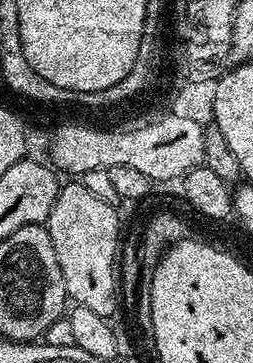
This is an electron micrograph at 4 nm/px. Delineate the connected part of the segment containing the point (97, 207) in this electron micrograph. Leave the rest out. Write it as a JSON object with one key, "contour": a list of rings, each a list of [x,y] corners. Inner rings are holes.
{"contour":[[[82,183],[64,184],[53,203],[53,211],[47,216],[46,226],[49,239],[53,239],[53,251],[57,251],[57,263],[61,263],[61,275],[65,279],[67,296],[75,305],[90,307],[97,315],[108,319],[114,318],[115,308],[121,300],[120,274],[117,262],[120,260],[121,236],[119,237],[119,217],[116,206],[97,199]]]}

